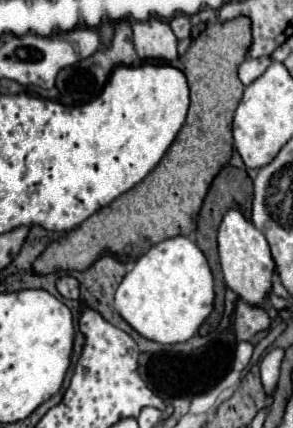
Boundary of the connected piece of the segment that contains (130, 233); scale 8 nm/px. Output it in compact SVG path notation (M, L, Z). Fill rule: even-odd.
M237 17L225 23L209 25L189 47L189 51L177 59L175 67L181 69L187 77L189 91L191 91L191 105L185 119L185 125L181 127L177 139L161 159L161 163L139 183L135 189L123 193L123 197L115 199L107 209L101 209L95 213L95 217L89 217L79 229L67 233L61 237L61 241L53 241L33 263L35 275L47 275L55 271L87 271L101 255L111 253L123 263L135 261L143 251L147 251L151 245L157 245L159 241L167 237L177 235L189 235L197 227L197 215L201 209L201 203L207 195L207 189L213 181L213 177L219 173L219 169L231 159L231 123L237 103L243 97L243 83L237 77L237 67L247 57L247 49L251 45L251 21L247 17Z

